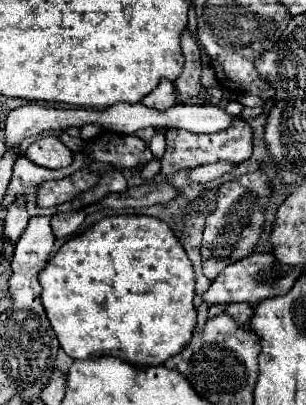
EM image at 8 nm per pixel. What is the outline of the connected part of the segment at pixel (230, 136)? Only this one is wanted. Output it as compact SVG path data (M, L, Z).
M240 117L234 119L234 123L220 133L190 133L190 131L180 131L172 129L166 131L166 153L160 159L162 163L162 175L172 175L174 171L186 169L186 167L200 167L216 161L232 161L232 163L242 163L252 155L252 129L246 121Z

